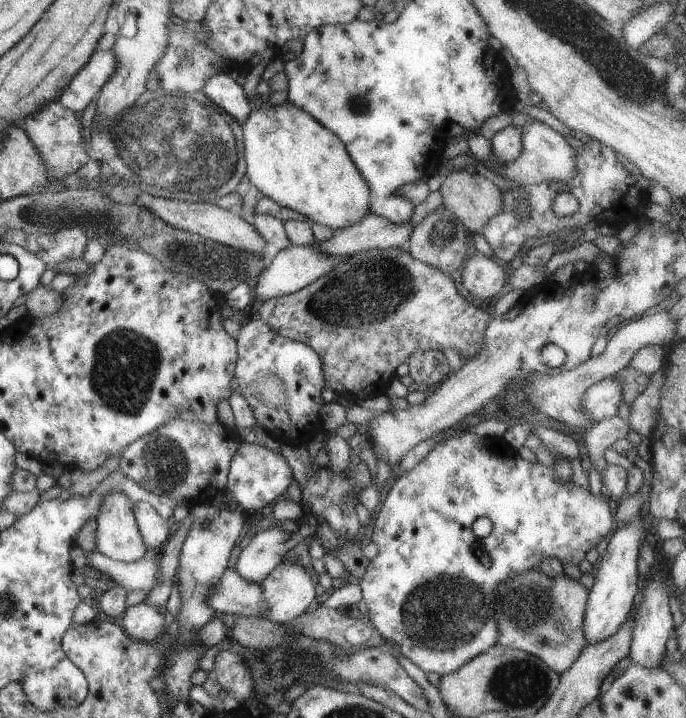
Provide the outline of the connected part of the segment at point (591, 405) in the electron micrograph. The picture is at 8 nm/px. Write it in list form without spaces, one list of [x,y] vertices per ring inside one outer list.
[[[616,374],[592,384],[582,396],[582,409],[590,416],[592,424],[601,419],[617,415],[617,406],[622,398],[620,382]]]

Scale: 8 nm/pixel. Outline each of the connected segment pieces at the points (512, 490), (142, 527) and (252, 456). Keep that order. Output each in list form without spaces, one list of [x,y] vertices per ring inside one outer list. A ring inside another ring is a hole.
[[[465,432],[459,436],[449,437],[435,446],[411,470],[401,477],[390,482],[383,495],[381,506],[375,520],[371,521],[366,533],[366,539],[377,545],[377,555],[367,563],[367,568],[360,578],[358,585],[362,592],[363,602],[366,604],[368,619],[374,624],[375,630],[384,638],[387,644],[392,644],[401,651],[401,654],[418,666],[425,674],[451,674],[469,659],[486,651],[496,644],[498,626],[495,624],[494,604],[496,601],[496,587],[502,581],[511,579],[523,571],[541,570],[539,568],[543,559],[557,559],[563,563],[579,564],[585,558],[588,550],[596,548],[597,542],[613,527],[613,503],[605,497],[594,496],[588,489],[575,485],[573,481],[561,483],[556,480],[553,465],[545,466],[539,462],[531,463],[519,457],[510,446],[505,444],[502,437],[480,437],[476,434]],[[479,516],[485,516],[492,523],[491,532],[487,537],[477,537],[471,531],[471,524]]]
[[[134,501],[132,511],[139,534],[146,548],[159,548],[173,530],[173,523],[165,520],[150,504]]]
[[[240,441],[230,460],[226,488],[243,510],[254,510],[261,513],[269,508],[278,494],[287,489],[291,481],[293,481],[291,469],[280,452],[272,452],[255,443]]]

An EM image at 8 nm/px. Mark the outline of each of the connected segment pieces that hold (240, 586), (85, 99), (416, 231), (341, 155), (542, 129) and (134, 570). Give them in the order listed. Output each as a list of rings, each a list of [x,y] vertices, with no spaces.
[[[225,569],[219,582],[210,589],[206,596],[206,603],[219,613],[229,613],[232,615],[241,615],[244,617],[257,617],[261,619],[264,616],[262,604],[261,587],[257,583],[246,581],[235,569]]]
[[[111,49],[92,52],[91,58],[69,80],[67,88],[60,92],[58,101],[74,113],[83,111],[114,74],[115,67],[116,58]]]
[[[440,205],[422,216],[414,226],[408,238],[408,253],[415,260],[438,268],[449,275],[458,266],[463,265],[463,258],[467,252],[467,233],[463,223],[450,210]]]
[[[260,100],[261,108],[250,111],[241,125],[245,176],[249,182],[255,185],[261,196],[298,212],[310,223],[322,224],[333,231],[358,223],[370,212],[370,188],[348,156],[344,144],[328,128],[287,100],[280,106],[270,106],[267,100]]]
[[[534,120],[532,123],[524,123],[522,130],[522,147],[519,156],[511,162],[503,164],[482,160],[479,157],[473,156],[469,153],[476,163],[490,168],[495,174],[499,174],[509,181],[516,181],[521,184],[539,184],[540,182],[560,183],[564,185],[566,181],[572,178],[576,173],[575,157],[576,152],[565,141],[565,138],[553,131],[551,127]]]
[[[85,552],[87,563],[99,570],[109,582],[119,583],[127,591],[149,589],[158,575],[158,564],[139,559],[126,562],[114,560],[95,552]]]

